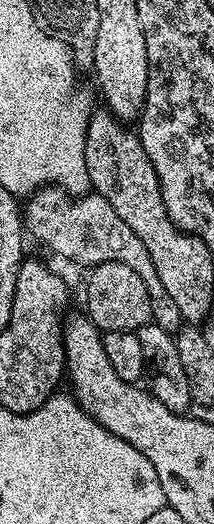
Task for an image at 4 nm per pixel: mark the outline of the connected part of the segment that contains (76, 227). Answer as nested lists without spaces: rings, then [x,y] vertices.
[[[40,187],[24,203],[24,231],[38,243],[43,243],[50,251],[55,251],[62,259],[71,259],[74,263],[86,263],[87,268],[99,267],[108,261],[120,261],[128,265],[128,269],[140,273],[144,285],[148,285],[148,297],[152,301],[154,317],[152,322],[160,325],[160,329],[171,333],[177,332],[184,321],[180,317],[180,309],[176,309],[172,297],[168,297],[164,284],[156,274],[156,265],[152,265],[152,257],[148,257],[148,249],[144,249],[144,241],[128,229],[124,221],[120,221],[116,209],[104,201],[97,193],[87,193],[71,197],[61,187]]]

